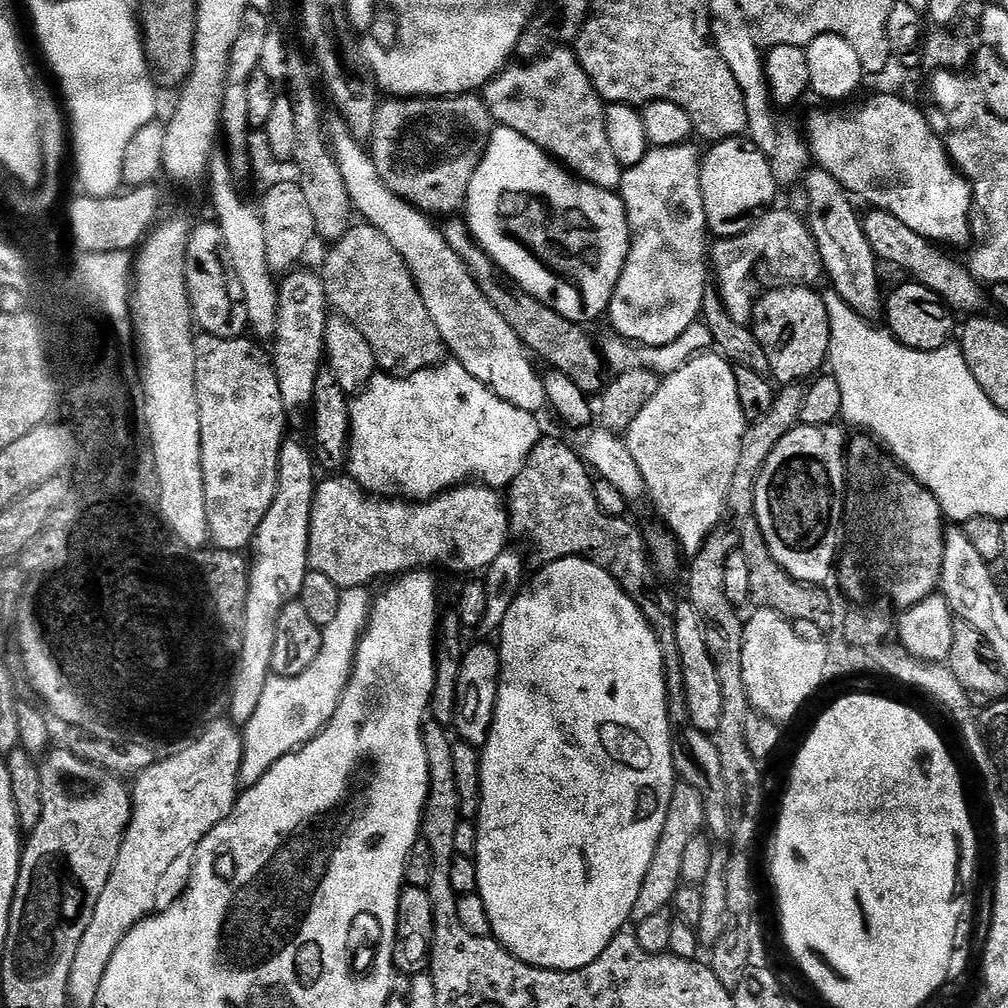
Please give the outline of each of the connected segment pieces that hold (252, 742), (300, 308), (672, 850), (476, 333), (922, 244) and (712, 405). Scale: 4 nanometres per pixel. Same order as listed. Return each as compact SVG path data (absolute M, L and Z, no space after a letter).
M348 590L341 595L338 615L330 626L322 629L322 650L318 658L314 658L310 670L302 670L302 674L294 678L269 678L263 684L258 710L242 728L244 753L240 763L240 783L245 789L253 788L280 760L292 752L299 752L332 722L356 666L360 638L368 627L368 594L364 590Z
M289 271L279 281L280 305L274 337L276 353L273 351L270 356L278 378L278 390L282 390L282 402L292 414L299 408L311 409L314 386L318 382L320 369L326 364L324 339L330 319L330 305L323 279L317 273L315 276L312 272L300 271Z
M686 782L677 783L670 798L670 810L666 814L662 838L655 847L653 861L650 862L645 881L642 882L642 888L638 892L638 902L634 902L634 908L631 911L630 922L633 925L646 922L647 919L665 911L671 905L671 899L676 895L681 883L682 857L686 854L690 842L701 835L704 827L704 807L700 792Z
M339 115L327 117L326 135L332 155L342 172L346 190L349 191L353 209L357 213L361 212L363 219L377 228L406 262L422 294L422 302L426 302L426 310L430 310L430 318L434 326L438 326L438 334L451 359L464 366L471 376L494 390L494 394L498 394L498 398L510 406L533 414L545 411L548 399L544 393L541 373L536 373L532 365L533 357L518 334L510 330L506 318L502 318L502 314L490 306L464 260L458 258L454 250L450 250L443 231L437 225L435 228L432 225L435 223L427 215L405 204L380 181L369 153L360 149L363 148L361 143Z
M868 210L863 213L864 233L870 242L870 246L874 250L877 261L888 264L893 264L896 268L901 268L905 272L905 277L911 278L915 283L921 284L929 288L935 296L940 297L953 313L968 312L964 314L976 314L981 311L980 308L986 304L986 292L979 280L975 280L971 271L967 267L964 268L960 264L955 264L950 257L947 256L947 251L941 250L933 241L924 240L918 234L914 234L914 230L910 230L910 226L902 226L902 222L898 222L898 218L894 218L894 214L889 212L878 212Z
M698 354L689 364L663 379L658 394L628 428L626 443L630 454L636 458L647 499L652 499L657 514L668 523L667 531L685 553L699 552L726 515L734 470L738 470L738 454L742 454L745 427L742 402L738 402L736 368L719 354Z

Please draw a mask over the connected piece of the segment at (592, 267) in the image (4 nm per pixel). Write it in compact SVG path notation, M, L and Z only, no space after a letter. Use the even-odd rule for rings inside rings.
M497 127L492 133L486 154L470 182L470 190L466 201L467 212L466 223L469 232L472 234L472 239L479 244L480 251L490 257L492 263L519 291L531 296L534 300L541 300L547 308L562 314L562 318L566 318L571 324L588 326L591 320L596 320L599 316L601 319L607 313L608 303L612 300L612 295L618 286L618 280L628 257L628 242L630 239L624 201L620 199L615 191L599 188L593 184L585 184L583 180L573 176L567 168L557 164L547 152L542 151L538 146L534 146L534 142L522 138L522 134L518 134L518 130Z

